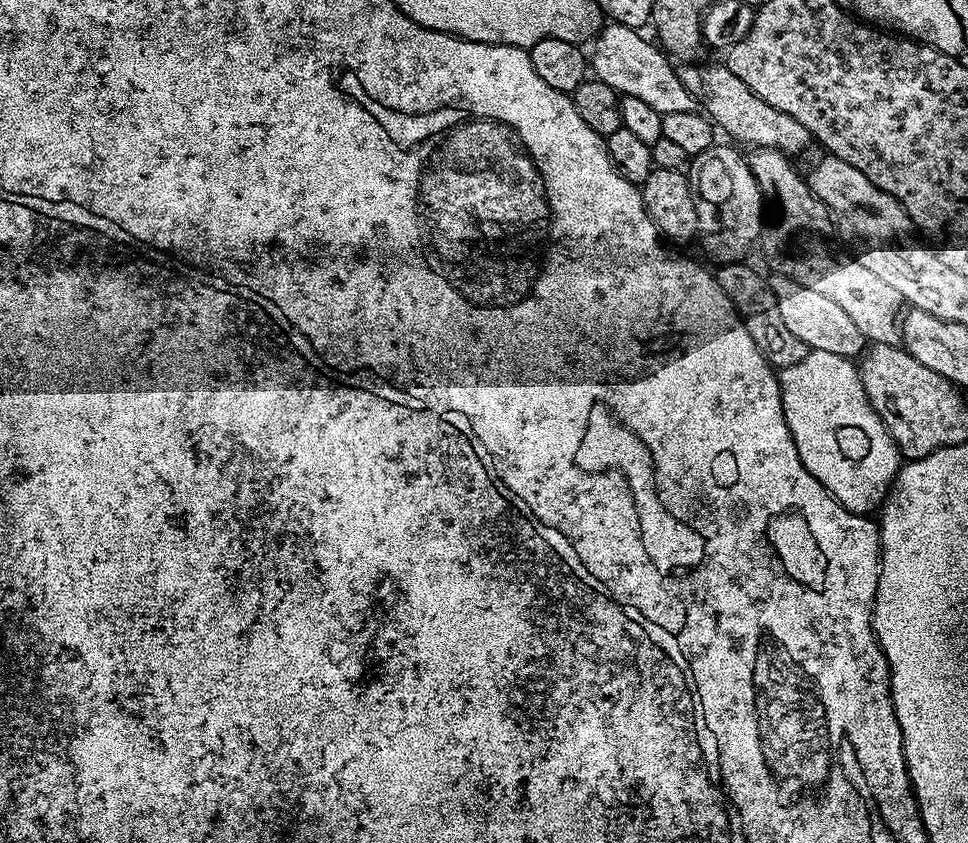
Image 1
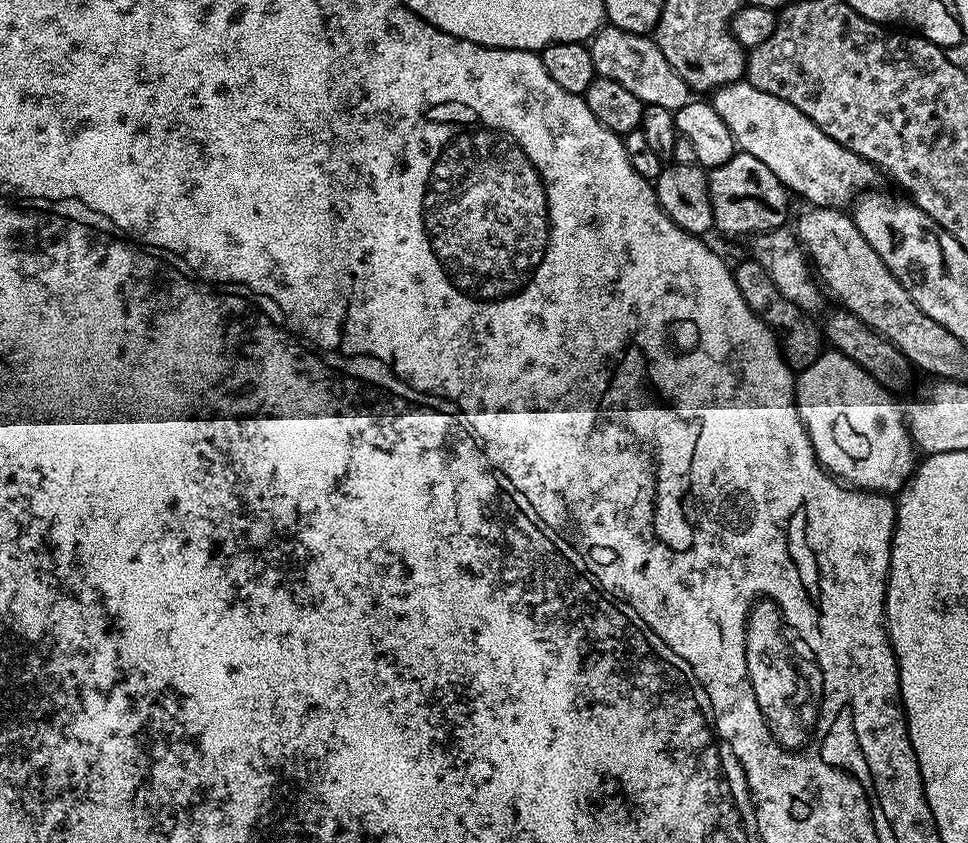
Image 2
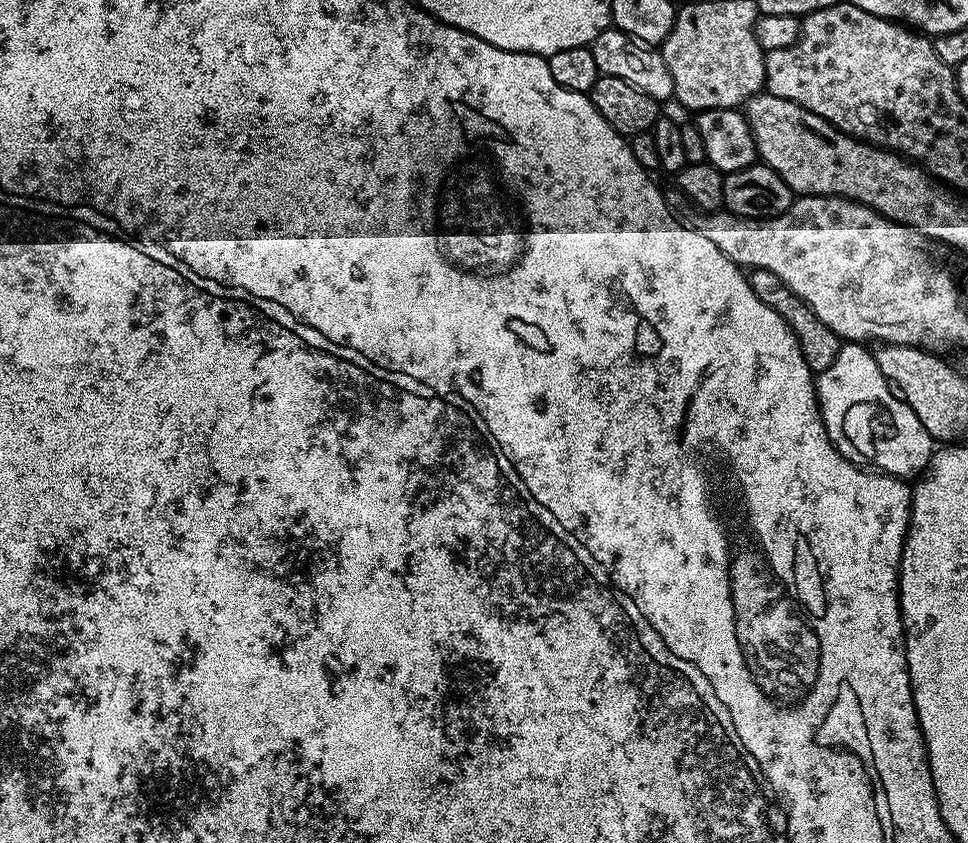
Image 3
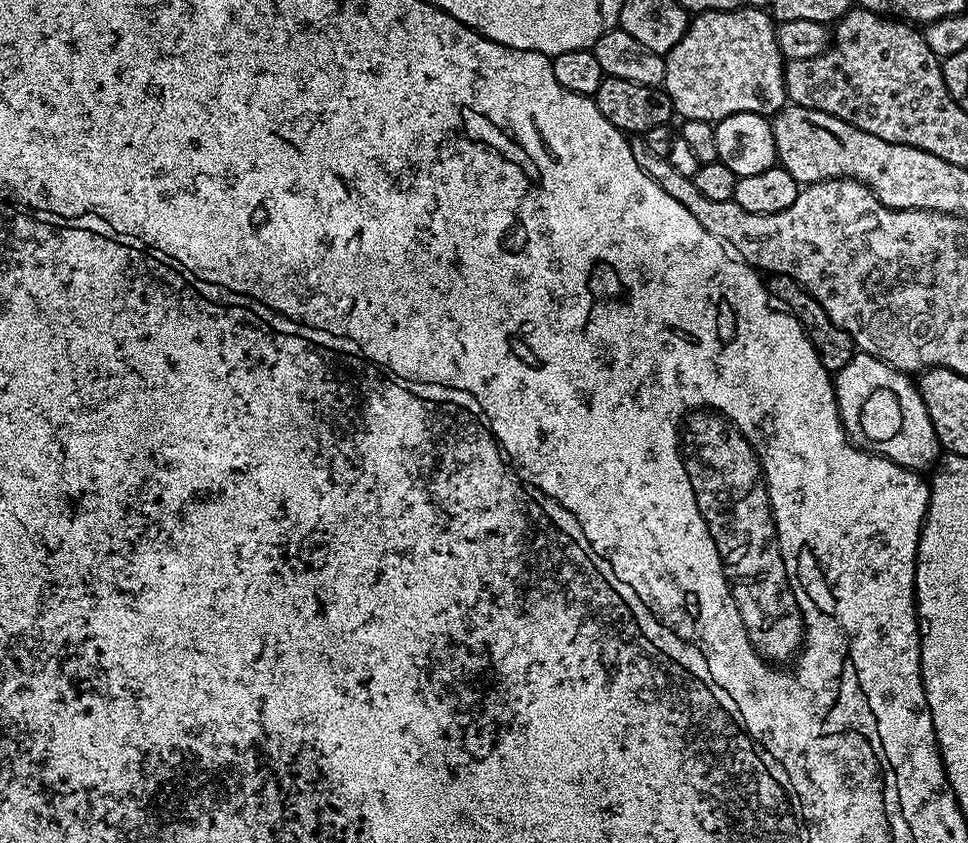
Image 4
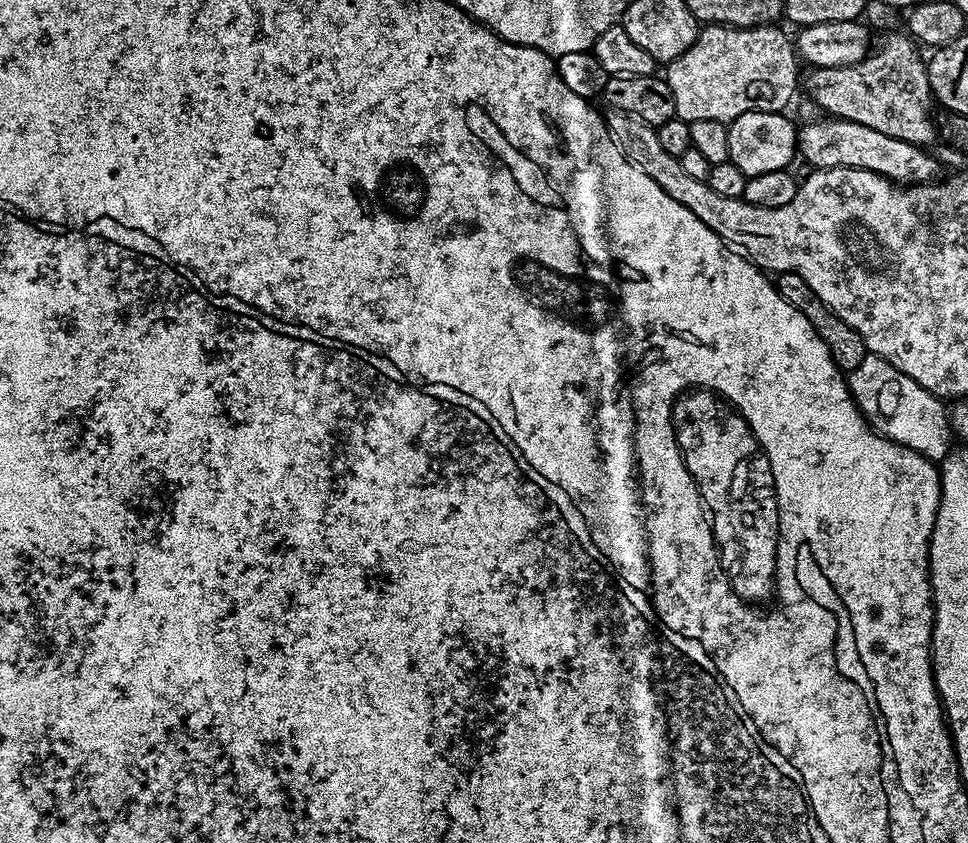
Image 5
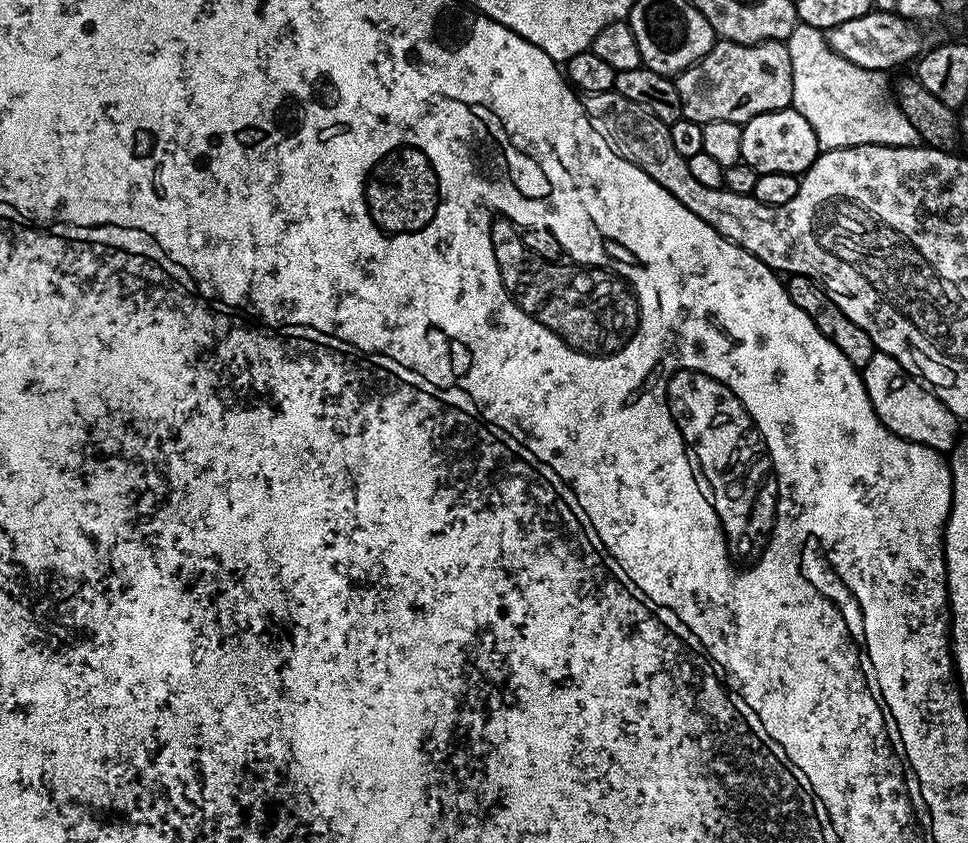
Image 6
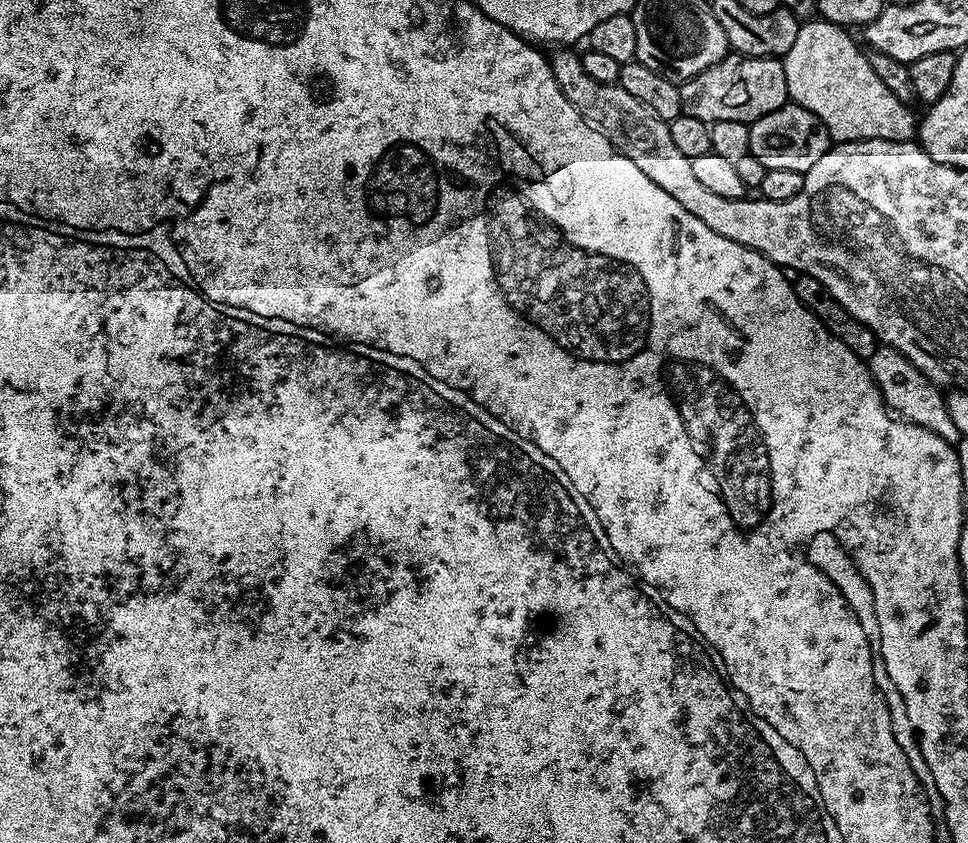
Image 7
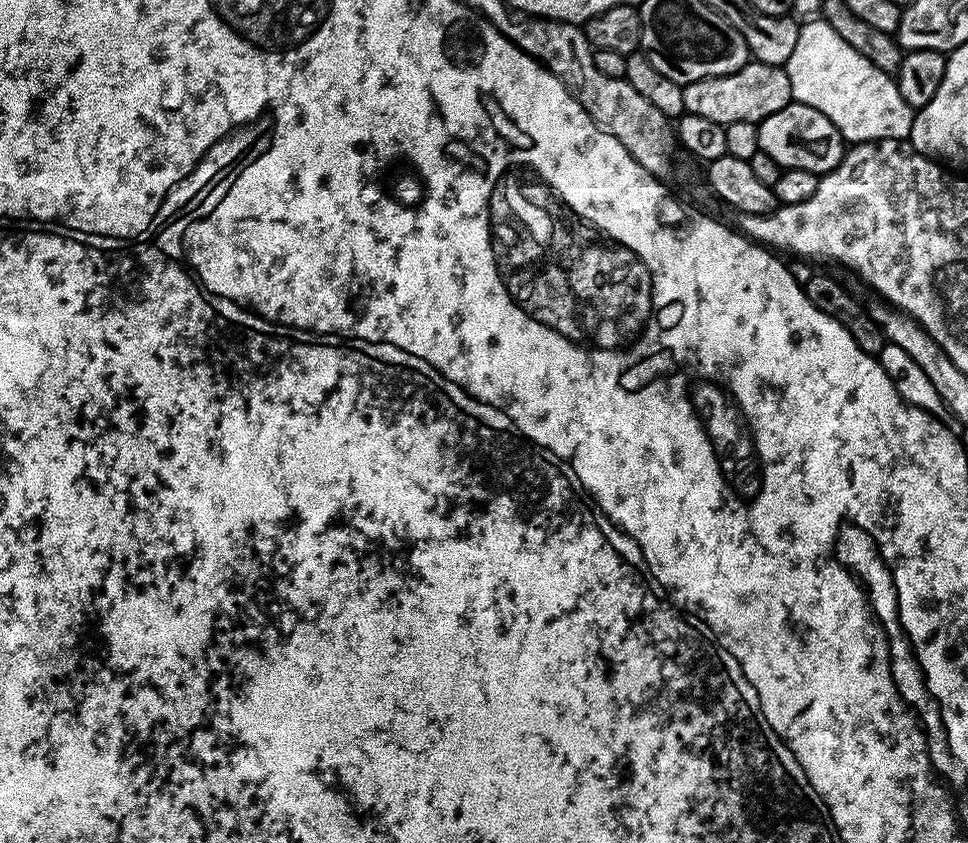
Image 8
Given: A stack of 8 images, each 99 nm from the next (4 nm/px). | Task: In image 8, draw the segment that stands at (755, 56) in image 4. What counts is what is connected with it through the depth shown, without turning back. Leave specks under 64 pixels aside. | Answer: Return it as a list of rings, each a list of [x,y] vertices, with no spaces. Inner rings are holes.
[[[759,62],[743,64],[734,74],[690,82],[683,85],[683,90],[682,102],[685,112],[710,118],[710,122],[723,125],[734,122],[759,125],[760,121],[770,118],[770,114],[778,114],[778,110],[782,110],[794,100],[786,68],[778,64]]]

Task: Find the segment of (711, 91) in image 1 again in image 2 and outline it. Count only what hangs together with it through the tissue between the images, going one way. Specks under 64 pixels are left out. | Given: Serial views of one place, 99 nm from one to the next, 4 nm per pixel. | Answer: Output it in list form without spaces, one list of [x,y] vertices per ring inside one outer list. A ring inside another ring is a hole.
[[[741,78],[734,84],[727,84],[711,93],[710,102],[714,110],[718,110],[718,115],[722,117],[722,122],[730,126],[730,134],[734,134],[736,146],[739,151],[754,154],[758,162],[763,162],[765,166],[770,166],[770,170],[783,182],[789,193],[801,196],[801,201],[809,205],[818,207],[828,207],[843,209],[848,204],[851,205],[865,190],[876,180],[878,169],[869,160],[863,160],[858,154],[846,150],[834,138],[822,134],[798,106],[790,106],[790,102],[782,102],[782,98],[774,98],[774,94],[766,94],[766,90],[758,90],[758,86],[749,84],[747,79]]]

